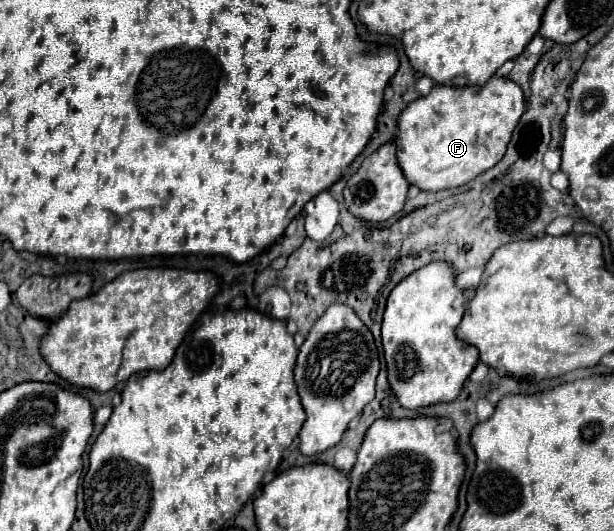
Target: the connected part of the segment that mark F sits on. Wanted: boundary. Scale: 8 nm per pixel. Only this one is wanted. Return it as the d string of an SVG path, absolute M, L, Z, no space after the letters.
M494 75L494 77L488 79L488 83L476 85L476 87L444 87L444 85L434 85L432 91L430 91L430 95L412 101L412 103L400 113L400 117L398 117L398 125L396 125L396 127L398 127L398 133L396 133L396 139L394 139L396 149L398 149L398 155L396 155L396 157L398 157L398 165L400 165L402 173L404 173L404 177L408 179L408 183L410 183L410 185L416 185L420 191L442 191L442 189L450 189L450 187L460 187L460 185L468 183L470 179L478 177L480 173L488 171L490 167L494 167L494 165L504 157L506 145L508 145L508 141L510 141L510 137L512 137L512 131L514 131L516 123L520 121L522 113L524 113L524 93L522 93L522 89L520 89L514 81L510 81L508 77L496 77L496 75Z

